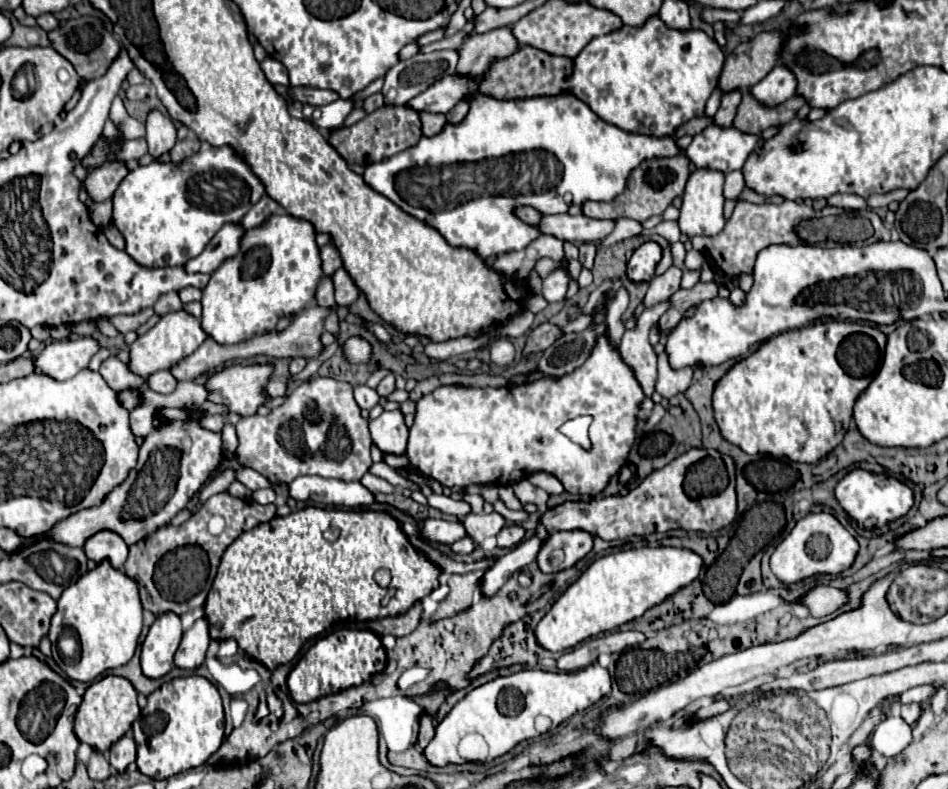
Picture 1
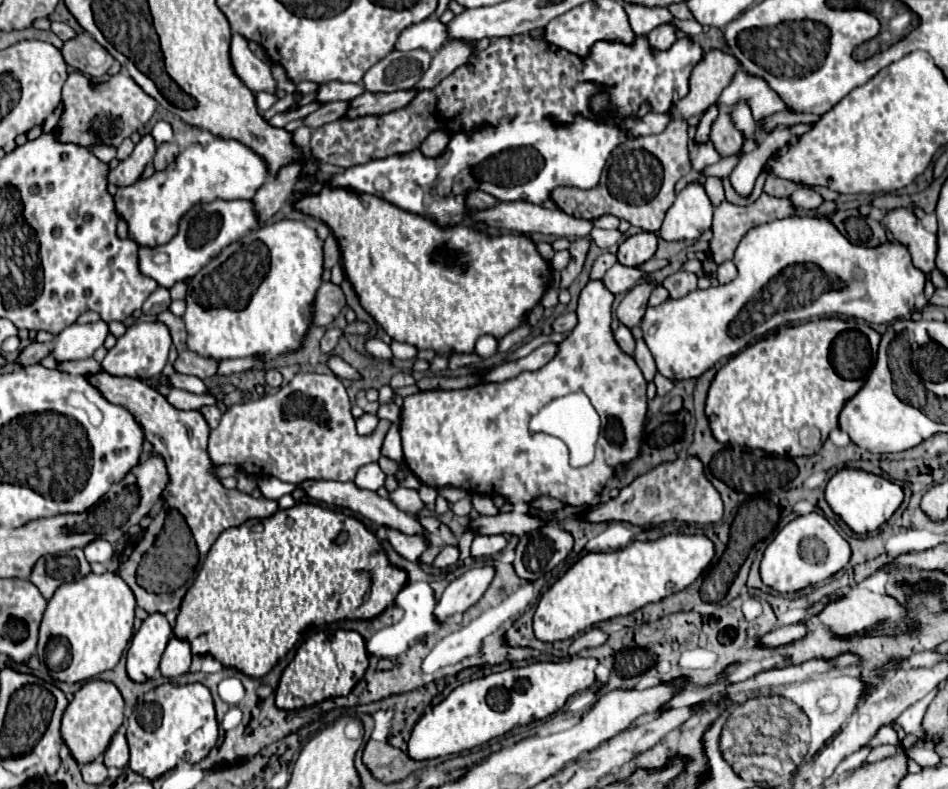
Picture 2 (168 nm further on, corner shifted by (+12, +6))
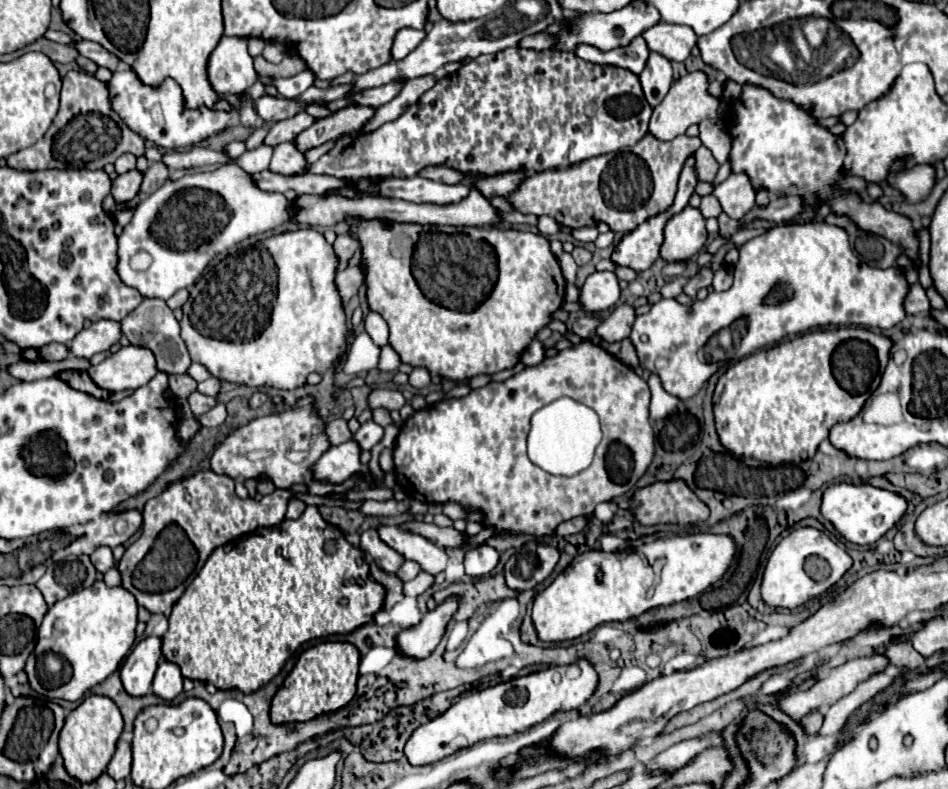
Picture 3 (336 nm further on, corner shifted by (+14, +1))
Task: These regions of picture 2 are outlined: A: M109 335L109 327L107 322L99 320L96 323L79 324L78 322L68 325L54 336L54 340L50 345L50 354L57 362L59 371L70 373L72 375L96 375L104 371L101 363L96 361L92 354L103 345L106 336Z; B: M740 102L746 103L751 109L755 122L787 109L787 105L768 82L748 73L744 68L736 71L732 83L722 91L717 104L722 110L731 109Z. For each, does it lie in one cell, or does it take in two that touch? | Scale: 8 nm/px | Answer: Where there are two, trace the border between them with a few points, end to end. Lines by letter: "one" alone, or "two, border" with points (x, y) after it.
A: two, border (92, 357), (88, 356), (79, 360), (64, 361), (57, 364)
B: one

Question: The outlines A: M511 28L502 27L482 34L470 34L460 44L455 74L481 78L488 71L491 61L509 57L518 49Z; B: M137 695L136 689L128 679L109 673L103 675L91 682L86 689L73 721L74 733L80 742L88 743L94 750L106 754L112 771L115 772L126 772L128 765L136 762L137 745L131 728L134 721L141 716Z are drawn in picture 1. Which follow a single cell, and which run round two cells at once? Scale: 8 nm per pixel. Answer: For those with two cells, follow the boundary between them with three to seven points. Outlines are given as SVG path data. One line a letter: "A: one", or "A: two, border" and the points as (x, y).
A: one
B: two, border (130, 733), (124, 734), (106, 753)

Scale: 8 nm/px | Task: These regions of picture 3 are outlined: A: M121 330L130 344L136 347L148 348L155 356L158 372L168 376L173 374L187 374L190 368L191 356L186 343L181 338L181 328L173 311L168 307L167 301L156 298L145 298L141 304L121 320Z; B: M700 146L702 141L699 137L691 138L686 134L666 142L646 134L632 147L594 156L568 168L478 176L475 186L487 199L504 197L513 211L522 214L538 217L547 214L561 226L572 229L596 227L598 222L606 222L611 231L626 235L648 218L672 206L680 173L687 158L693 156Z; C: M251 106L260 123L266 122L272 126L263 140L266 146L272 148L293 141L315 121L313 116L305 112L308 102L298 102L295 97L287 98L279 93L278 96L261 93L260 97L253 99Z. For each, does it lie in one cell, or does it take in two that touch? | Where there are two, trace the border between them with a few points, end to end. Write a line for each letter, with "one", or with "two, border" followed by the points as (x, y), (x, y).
A: one
B: two, border (526, 174), (516, 186), (507, 198)
C: two, border (304, 111), (300, 111), (291, 118), (281, 119), (271, 125)

